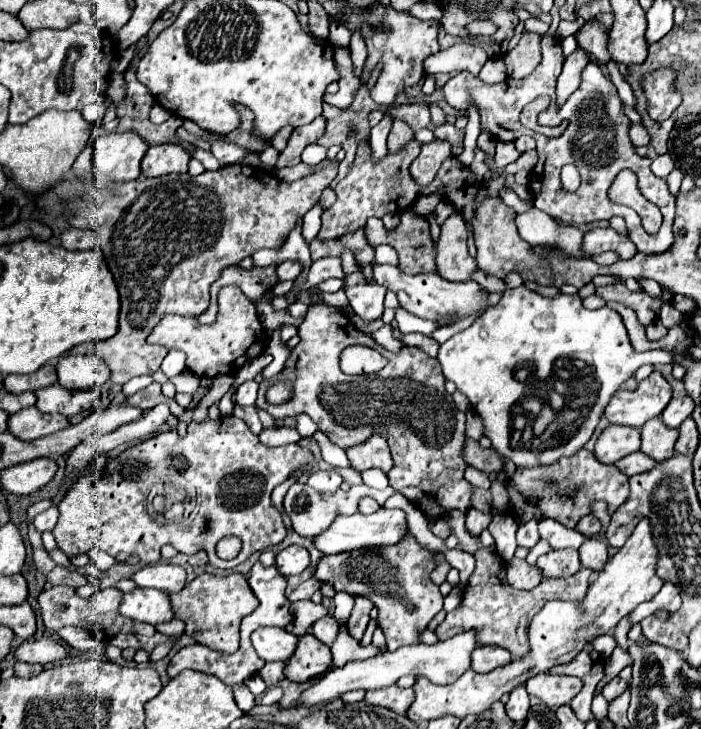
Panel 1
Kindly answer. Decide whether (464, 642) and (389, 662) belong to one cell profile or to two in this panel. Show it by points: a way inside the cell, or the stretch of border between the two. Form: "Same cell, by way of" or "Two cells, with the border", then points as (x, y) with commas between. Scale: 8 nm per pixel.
Same cell, by way of (427, 655)

